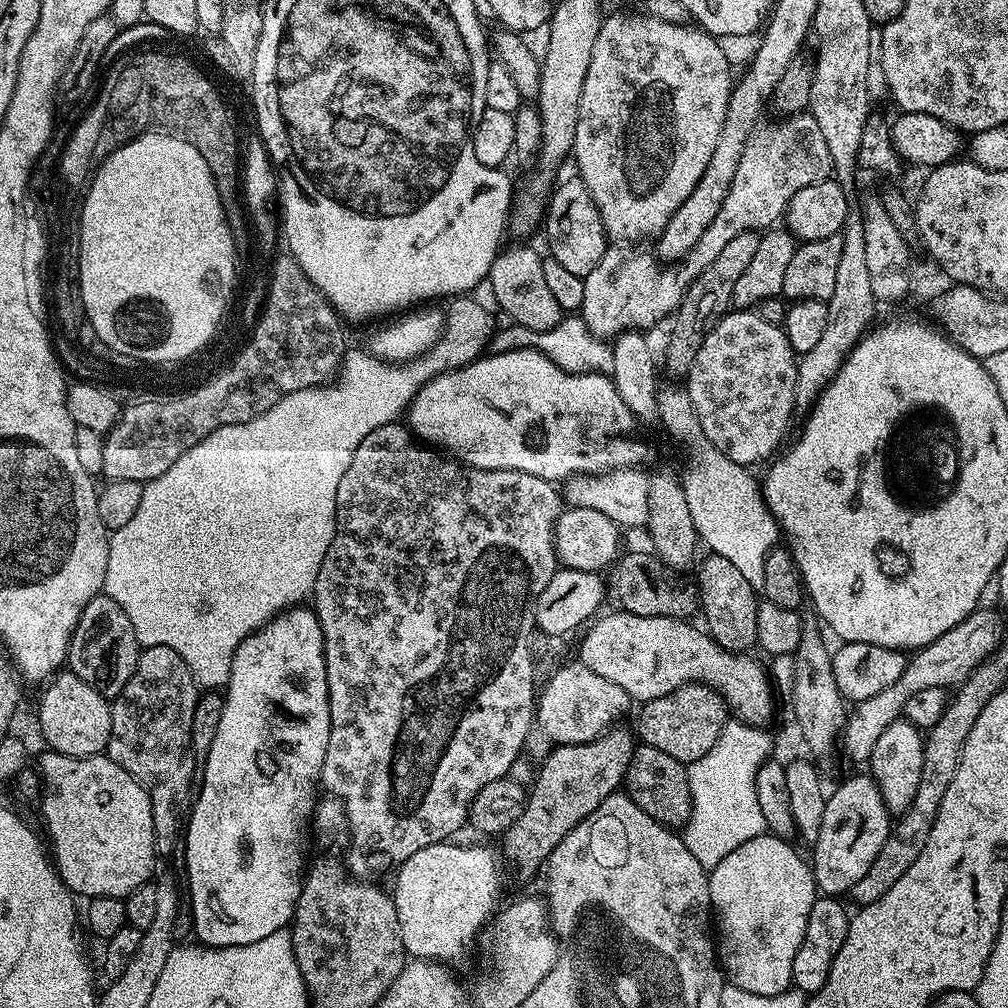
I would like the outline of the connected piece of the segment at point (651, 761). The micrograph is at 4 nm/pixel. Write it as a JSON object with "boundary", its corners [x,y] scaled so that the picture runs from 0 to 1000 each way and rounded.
{"boundary":[[[632,737],[617,782],[638,806],[645,808],[645,812],[668,823],[678,822],[687,807],[681,759],[673,756],[673,752],[665,752],[665,748],[657,748],[657,744],[649,744],[644,738]]]}

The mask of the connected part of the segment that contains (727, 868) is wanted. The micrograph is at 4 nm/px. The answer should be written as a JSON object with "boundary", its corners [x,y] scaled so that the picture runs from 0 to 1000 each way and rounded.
{"boundary":[[[747,827],[743,833],[738,833],[736,839],[723,841],[720,851],[712,855],[712,859],[704,862],[702,878],[704,879],[704,895],[708,906],[708,921],[712,926],[712,955],[720,969],[721,975],[727,980],[735,980],[744,986],[767,988],[783,983],[787,979],[786,963],[788,962],[788,946],[792,946],[792,938],[796,938],[796,931],[800,927],[800,915],[804,911],[804,899],[812,892],[810,873],[806,870],[806,863],[801,852],[798,853],[786,842],[783,834],[765,827]]]}

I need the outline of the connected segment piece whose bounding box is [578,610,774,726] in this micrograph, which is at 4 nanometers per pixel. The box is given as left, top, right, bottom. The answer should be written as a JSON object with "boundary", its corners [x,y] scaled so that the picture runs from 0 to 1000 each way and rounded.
{"boundary":[[[610,606],[604,611],[596,610],[582,624],[584,627],[575,639],[574,658],[609,677],[609,681],[617,681],[631,696],[657,692],[657,688],[665,688],[682,679],[699,679],[717,692],[729,713],[737,718],[761,719],[766,710],[768,683],[759,660],[757,663],[737,647],[721,647],[701,626],[693,627],[682,614]]]}

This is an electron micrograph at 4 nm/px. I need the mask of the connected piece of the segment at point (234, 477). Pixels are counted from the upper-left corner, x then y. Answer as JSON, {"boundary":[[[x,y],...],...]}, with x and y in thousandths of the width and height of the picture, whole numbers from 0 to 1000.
{"boundary":[[[457,292],[445,301],[448,303],[442,306],[442,320],[439,329],[437,330],[437,337],[421,352],[396,361],[379,357],[360,344],[357,344],[358,346],[346,344],[342,348],[341,358],[337,361],[335,376],[332,379],[318,381],[312,385],[301,385],[292,391],[284,391],[271,405],[256,411],[256,415],[248,415],[248,419],[243,421],[220,423],[212,427],[204,435],[200,435],[200,438],[188,442],[188,446],[185,446],[185,450],[181,450],[181,454],[177,454],[177,458],[173,458],[173,462],[169,462],[165,470],[157,470],[157,474],[143,480],[141,499],[133,509],[133,514],[129,514],[129,518],[125,518],[121,526],[110,529],[105,554],[105,573],[101,584],[102,590],[113,593],[113,597],[117,597],[121,605],[125,605],[125,613],[129,613],[129,621],[133,621],[133,629],[143,643],[169,641],[169,645],[174,645],[177,653],[185,657],[190,672],[194,674],[199,684],[218,685],[225,680],[228,673],[228,665],[238,638],[250,627],[261,623],[267,615],[286,606],[287,603],[295,602],[309,592],[310,582],[313,580],[315,573],[315,565],[319,562],[319,554],[323,554],[323,546],[333,529],[335,478],[339,470],[343,470],[343,462],[347,462],[351,454],[351,446],[359,442],[359,435],[375,427],[375,423],[394,420],[409,402],[409,397],[415,391],[417,384],[424,381],[430,373],[438,373],[440,369],[462,363],[481,352],[490,332],[489,311],[478,299],[471,298],[470,295],[471,293],[468,292]]]}

